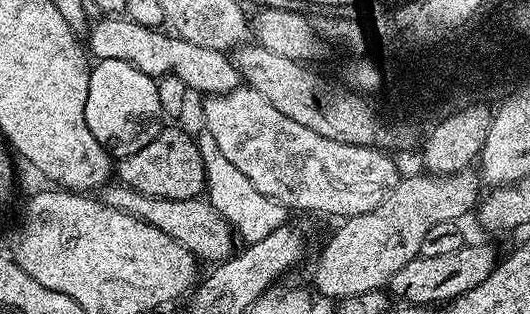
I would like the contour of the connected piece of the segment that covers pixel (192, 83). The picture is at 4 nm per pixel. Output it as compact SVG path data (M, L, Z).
M99 18L90 25L89 52L96 61L117 59L141 70L154 78L176 76L187 84L192 93L203 92L208 97L221 96L240 87L241 77L236 69L236 61L227 52L218 52L209 46L197 46L185 42L174 34L159 28L146 28L129 18Z

